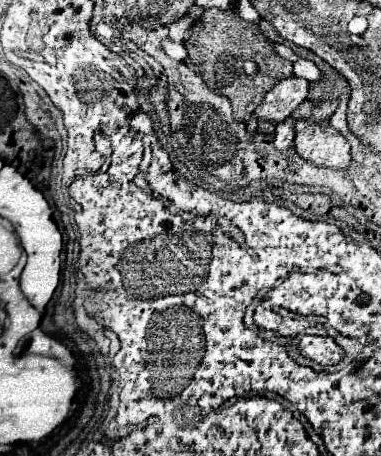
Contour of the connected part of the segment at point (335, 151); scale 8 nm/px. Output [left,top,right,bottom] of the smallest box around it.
[293,121,351,169]

